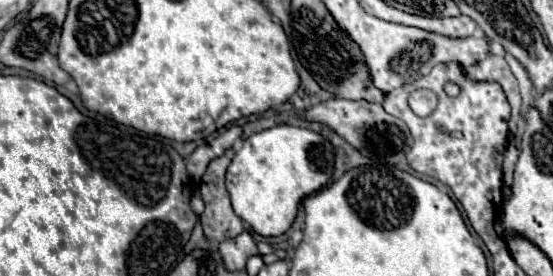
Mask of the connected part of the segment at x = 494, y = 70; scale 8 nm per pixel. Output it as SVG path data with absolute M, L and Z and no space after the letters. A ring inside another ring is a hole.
M488 55L484 61L480 61L480 63L472 65L472 67L466 67L464 73L466 73L466 77L470 81L496 81L496 83L502 85L504 95L506 95L506 99L508 99L508 103L512 107L512 115L510 115L508 127L509 138L513 139L513 135L518 131L518 125L520 123L522 97L520 89L518 89L518 81L512 75L508 63L502 57Z

